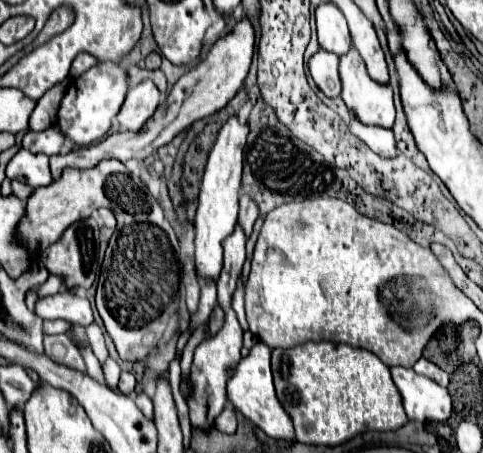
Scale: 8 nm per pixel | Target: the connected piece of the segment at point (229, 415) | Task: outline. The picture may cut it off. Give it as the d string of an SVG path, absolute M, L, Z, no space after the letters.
M227 403L223 413L215 419L213 427L221 433L227 433L227 435L233 435L233 431L237 431L237 415L235 415L235 409Z

